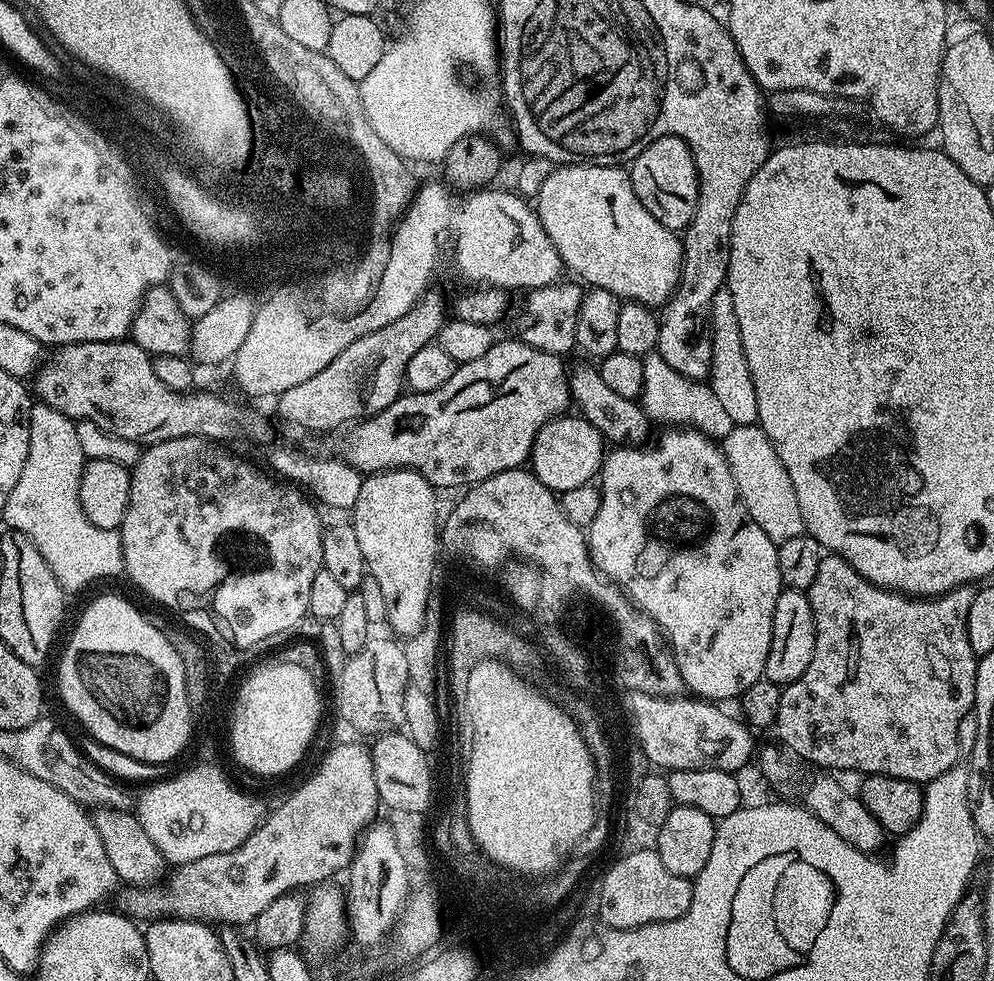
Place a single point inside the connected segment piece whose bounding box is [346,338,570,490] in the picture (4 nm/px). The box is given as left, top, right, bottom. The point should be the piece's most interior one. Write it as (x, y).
(484, 421)

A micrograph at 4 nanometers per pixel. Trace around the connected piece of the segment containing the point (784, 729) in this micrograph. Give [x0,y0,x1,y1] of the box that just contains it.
[774,554,978,786]

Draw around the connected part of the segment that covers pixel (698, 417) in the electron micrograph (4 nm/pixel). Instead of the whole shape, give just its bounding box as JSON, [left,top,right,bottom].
[638,352,733,440]

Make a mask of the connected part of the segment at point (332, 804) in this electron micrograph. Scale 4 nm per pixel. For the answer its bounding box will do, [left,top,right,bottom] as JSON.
[124,744,381,926]

